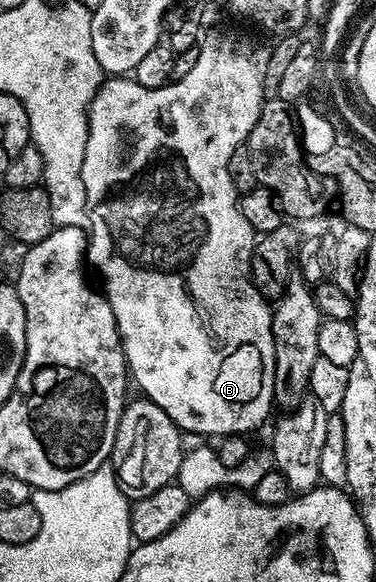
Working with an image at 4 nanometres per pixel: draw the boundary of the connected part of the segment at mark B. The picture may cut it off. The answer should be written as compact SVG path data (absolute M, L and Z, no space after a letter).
M218 30L215 34L207 33L201 39L198 46L198 59L196 65L193 66L192 72L188 72L188 76L171 80L165 86L158 88L146 88L136 82L130 76L110 76L103 81L102 87L94 93L94 98L90 101L90 123L88 124L88 148L84 148L84 168L82 175L84 176L84 197L86 197L86 206L90 209L90 226L88 225L88 262L98 269L98 274L102 277L100 283L101 289L106 295L108 304L112 308L112 316L116 316L116 324L118 325L118 334L122 338L122 351L126 353L126 365L128 367L129 377L139 386L141 393L147 398L151 398L156 404L160 404L160 408L164 408L164 412L168 412L168 416L178 429L190 434L218 434L217 436L246 436L249 430L254 430L261 424L262 418L266 418L272 411L272 387L274 384L274 337L272 336L272 306L260 291L254 286L254 280L250 277L250 259L254 256L254 248L256 245L256 231L250 227L248 220L244 220L244 212L240 205L240 195L237 188L232 184L232 176L230 175L230 161L232 160L232 152L236 152L236 148L240 148L247 141L249 134L253 130L253 126L257 122L257 118L261 114L264 99L264 76L268 68L268 60L270 59L271 47L265 46L262 42L257 42L254 38L245 38L242 34L225 34L224 31Z

